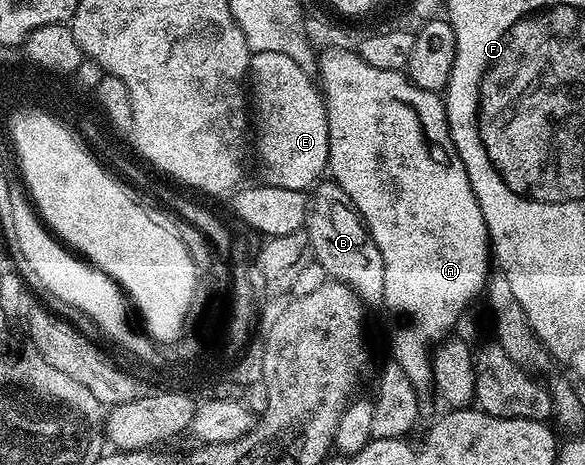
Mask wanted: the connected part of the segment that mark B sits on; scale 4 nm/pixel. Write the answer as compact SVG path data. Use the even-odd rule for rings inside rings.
M322 181L313 188L308 199L304 230L310 238L313 258L320 265L324 265L331 280L352 288L363 304L382 303L384 263L380 257L380 249L376 249L376 245L370 240L370 231L350 203L348 193L344 193L338 183Z

